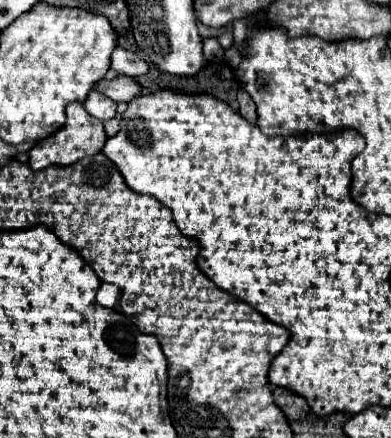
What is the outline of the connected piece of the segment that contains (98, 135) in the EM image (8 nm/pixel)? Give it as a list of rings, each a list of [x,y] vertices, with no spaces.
[[[73,102],[71,106],[67,106],[67,122],[51,136],[39,140],[31,150],[29,150],[29,166],[37,172],[43,170],[47,166],[59,164],[59,166],[69,166],[85,156],[95,156],[97,152],[101,152],[103,144],[105,144],[107,136],[103,130],[103,122],[99,122],[97,118],[91,118],[91,114],[87,114],[87,110],[83,108],[81,102]]]

